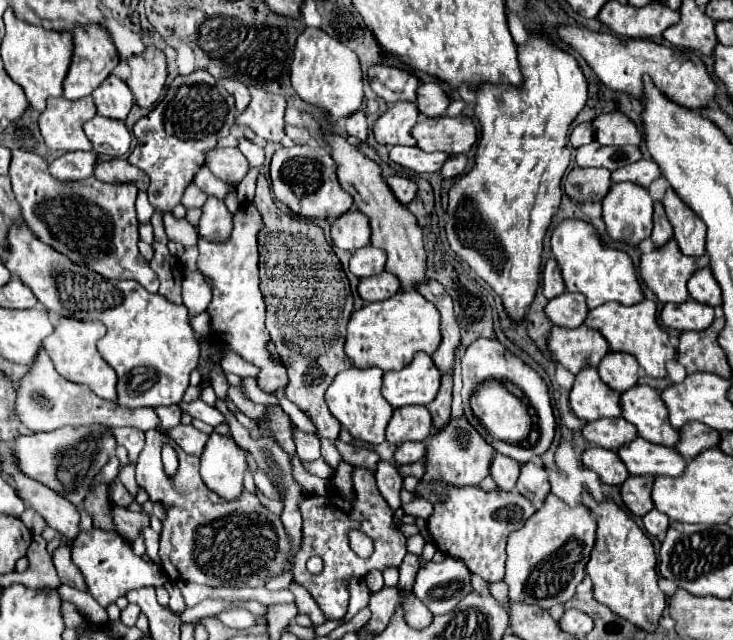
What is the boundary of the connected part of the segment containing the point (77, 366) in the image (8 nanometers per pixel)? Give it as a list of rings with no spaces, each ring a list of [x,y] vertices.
[[[61,318],[59,324],[55,326],[53,334],[49,338],[45,338],[43,346],[47,348],[55,370],[63,376],[69,378],[71,382],[77,384],[87,384],[97,396],[105,398],[105,400],[115,400],[115,370],[101,358],[101,354],[97,352],[95,344],[97,340],[105,334],[105,326],[99,320],[93,322],[83,322],[83,320],[75,320],[75,318]]]

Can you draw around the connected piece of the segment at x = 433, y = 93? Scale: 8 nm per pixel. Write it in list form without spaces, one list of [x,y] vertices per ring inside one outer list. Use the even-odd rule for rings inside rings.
[[[429,82],[429,84],[421,84],[417,90],[417,108],[421,114],[435,118],[435,116],[443,116],[447,106],[451,104],[449,94],[443,90],[443,86],[439,82]]]

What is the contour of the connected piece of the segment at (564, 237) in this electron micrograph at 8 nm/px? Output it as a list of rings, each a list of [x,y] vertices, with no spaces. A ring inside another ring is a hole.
[[[563,220],[553,230],[551,252],[557,258],[567,290],[585,294],[589,308],[597,308],[605,302],[637,304],[645,300],[631,256],[621,250],[605,246],[593,224],[585,220]]]

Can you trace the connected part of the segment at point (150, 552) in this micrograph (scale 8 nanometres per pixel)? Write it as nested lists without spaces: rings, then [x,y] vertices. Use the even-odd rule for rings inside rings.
[[[145,528],[143,530],[143,538],[145,538],[145,548],[147,548],[147,556],[153,562],[159,562],[157,550],[159,550],[159,534],[153,528]]]

